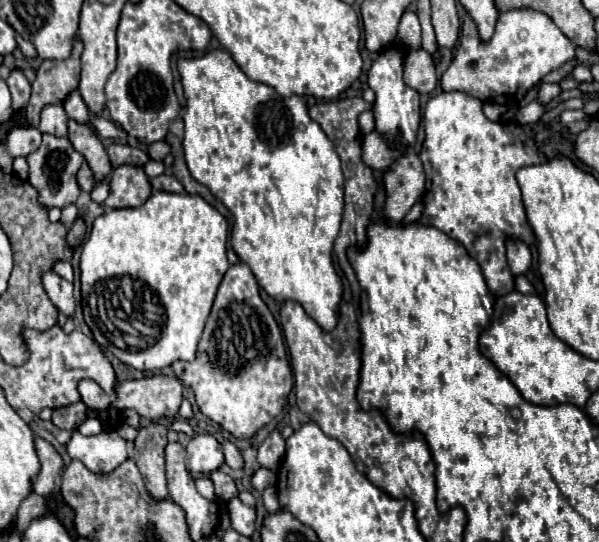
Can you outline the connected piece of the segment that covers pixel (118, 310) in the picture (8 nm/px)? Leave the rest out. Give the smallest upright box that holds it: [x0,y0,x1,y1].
[80,192,230,370]

